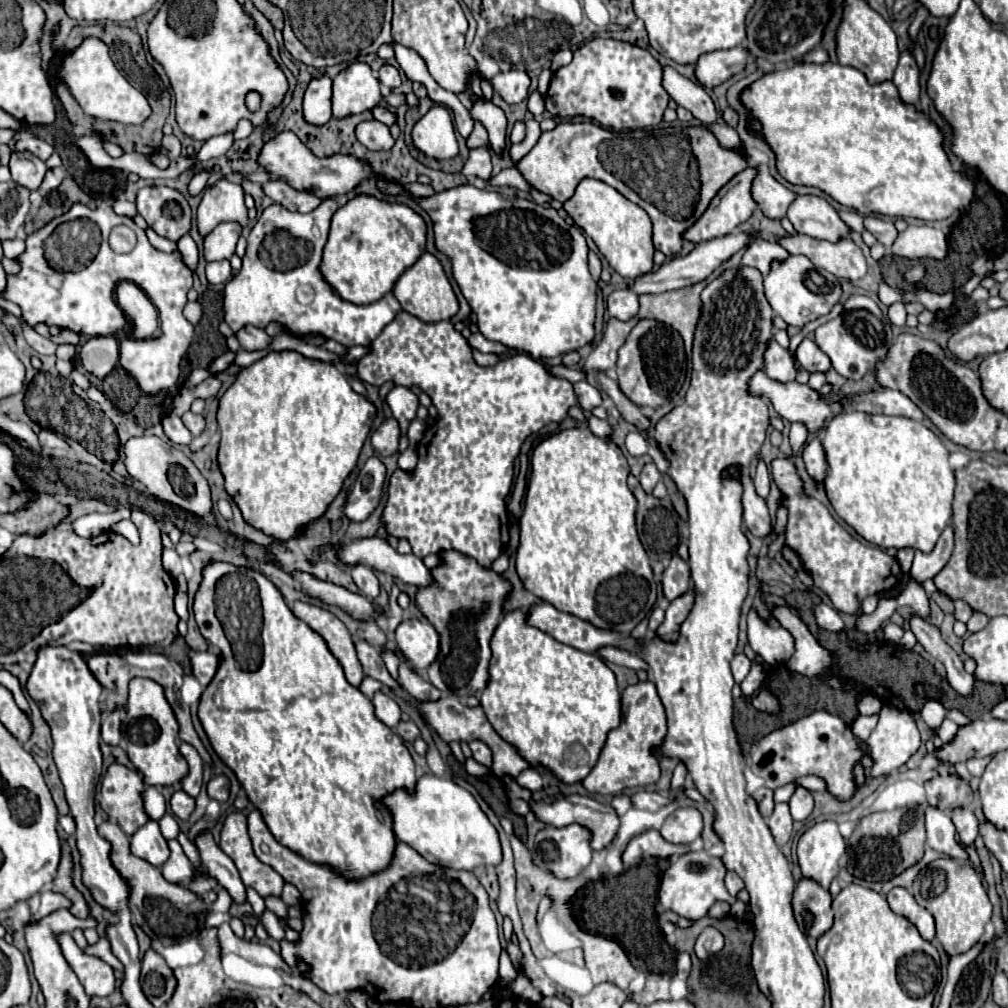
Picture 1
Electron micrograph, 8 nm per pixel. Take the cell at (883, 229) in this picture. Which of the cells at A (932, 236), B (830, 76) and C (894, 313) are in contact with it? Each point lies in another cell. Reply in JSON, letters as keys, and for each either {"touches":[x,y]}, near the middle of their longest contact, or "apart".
{"A":{"touches":[894,239]},"B":{"touches":[880,215]},"C":"apart"}

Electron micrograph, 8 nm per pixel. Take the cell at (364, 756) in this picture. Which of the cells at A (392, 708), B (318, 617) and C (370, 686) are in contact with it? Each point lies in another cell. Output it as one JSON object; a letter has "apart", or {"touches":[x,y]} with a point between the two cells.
{"A":{"touches":[379,718]},"B":{"touches":[326,646]},"C":{"touches":[364,694]}}

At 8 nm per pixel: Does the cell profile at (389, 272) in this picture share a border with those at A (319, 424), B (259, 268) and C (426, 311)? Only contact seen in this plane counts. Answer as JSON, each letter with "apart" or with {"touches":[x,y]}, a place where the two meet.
{"A":"apart","B":{"touches":[329,284]},"C":{"touches":[406,269]}}

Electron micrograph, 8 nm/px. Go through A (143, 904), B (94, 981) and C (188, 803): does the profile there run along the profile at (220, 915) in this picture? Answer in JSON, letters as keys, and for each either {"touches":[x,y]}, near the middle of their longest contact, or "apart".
{"A":{"touches":[206,915]},"B":"apart","C":"apart"}

